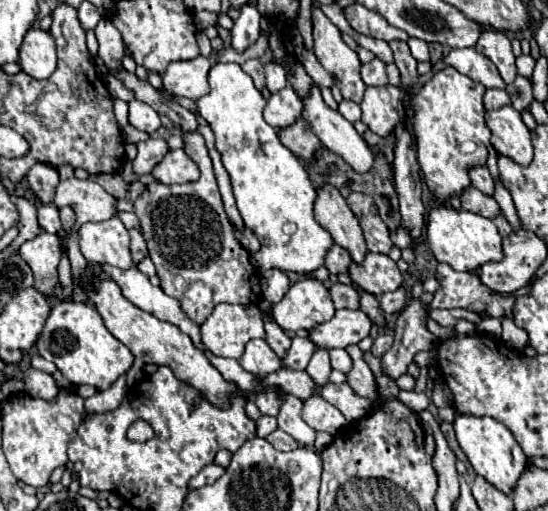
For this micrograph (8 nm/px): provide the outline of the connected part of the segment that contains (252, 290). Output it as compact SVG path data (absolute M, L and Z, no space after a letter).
M202 134L182 136L186 154L200 166L200 180L172 186L150 184L148 190L138 196L134 208L160 278L160 288L180 302L180 308L192 322L202 324L216 304L258 304L262 292L258 270L252 266L248 250L234 238L232 224L224 212Z

